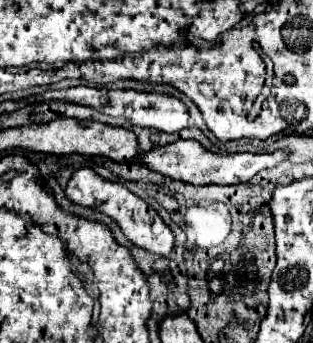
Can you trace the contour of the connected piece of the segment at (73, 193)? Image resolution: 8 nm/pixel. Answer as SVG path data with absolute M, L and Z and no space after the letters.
M79 168L73 178L67 182L65 188L65 196L79 206L87 206L87 208L95 208L99 212L103 212L105 216L113 218L121 232L127 236L129 242L133 242L135 246L151 252L151 254L169 254L173 250L175 244L175 236L173 232L165 226L165 222L159 218L159 214L139 196L131 194L127 188L123 188L119 182L109 182L105 178L101 178L99 174L95 174L91 168Z

